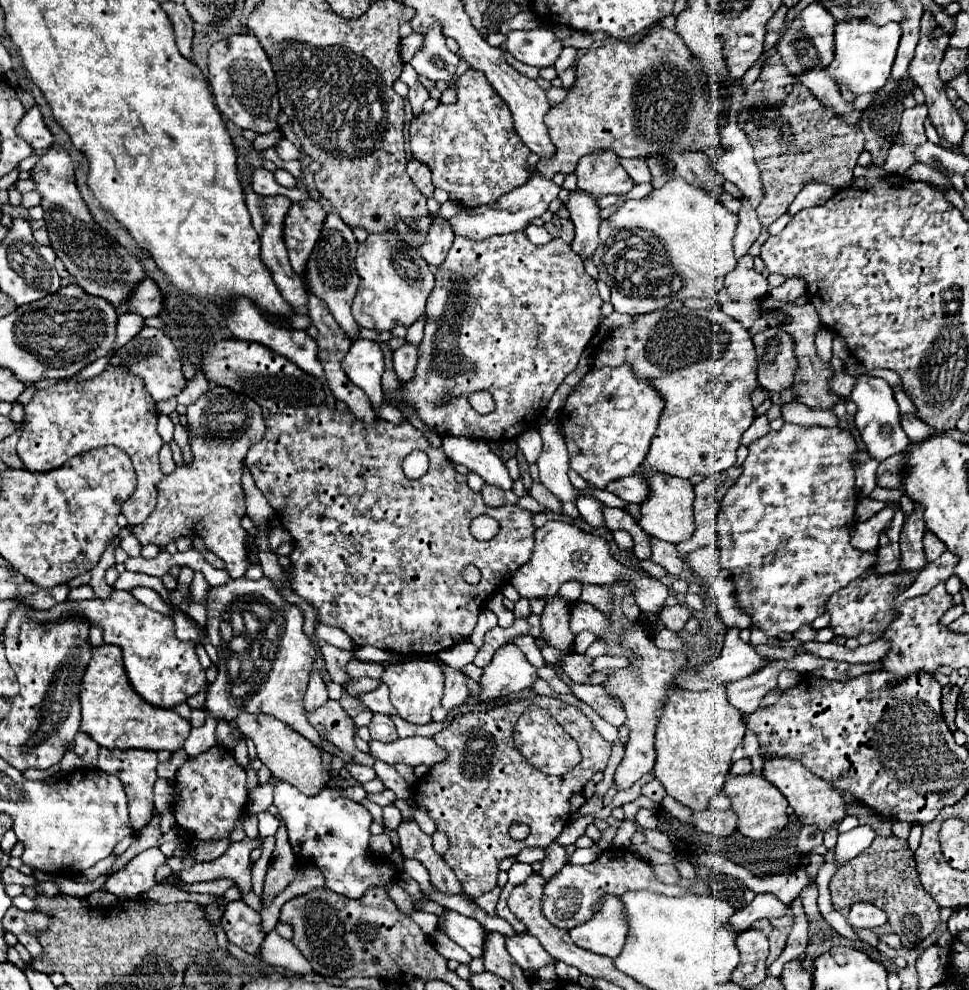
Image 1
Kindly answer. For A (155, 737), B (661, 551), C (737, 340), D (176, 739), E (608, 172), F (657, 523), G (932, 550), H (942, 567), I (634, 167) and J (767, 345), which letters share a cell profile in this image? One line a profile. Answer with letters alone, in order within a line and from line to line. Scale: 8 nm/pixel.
A D
B
C
E
F
G
H
I
J

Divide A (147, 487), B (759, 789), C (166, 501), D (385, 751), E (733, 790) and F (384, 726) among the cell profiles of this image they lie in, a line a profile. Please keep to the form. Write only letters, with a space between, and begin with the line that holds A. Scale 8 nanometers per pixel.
A
B E
C
D
F

